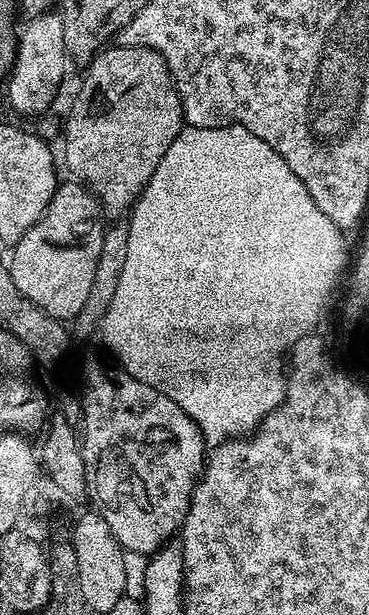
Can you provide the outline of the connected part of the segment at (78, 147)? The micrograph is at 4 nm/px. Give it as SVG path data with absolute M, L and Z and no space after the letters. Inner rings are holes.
M106 46L89 60L84 71L85 80L65 119L65 163L92 191L108 214L110 211L115 215L113 217L121 217L136 203L155 169L159 169L163 153L171 149L171 141L175 141L186 126L181 98L167 69L167 61L163 61L161 54L151 47Z

